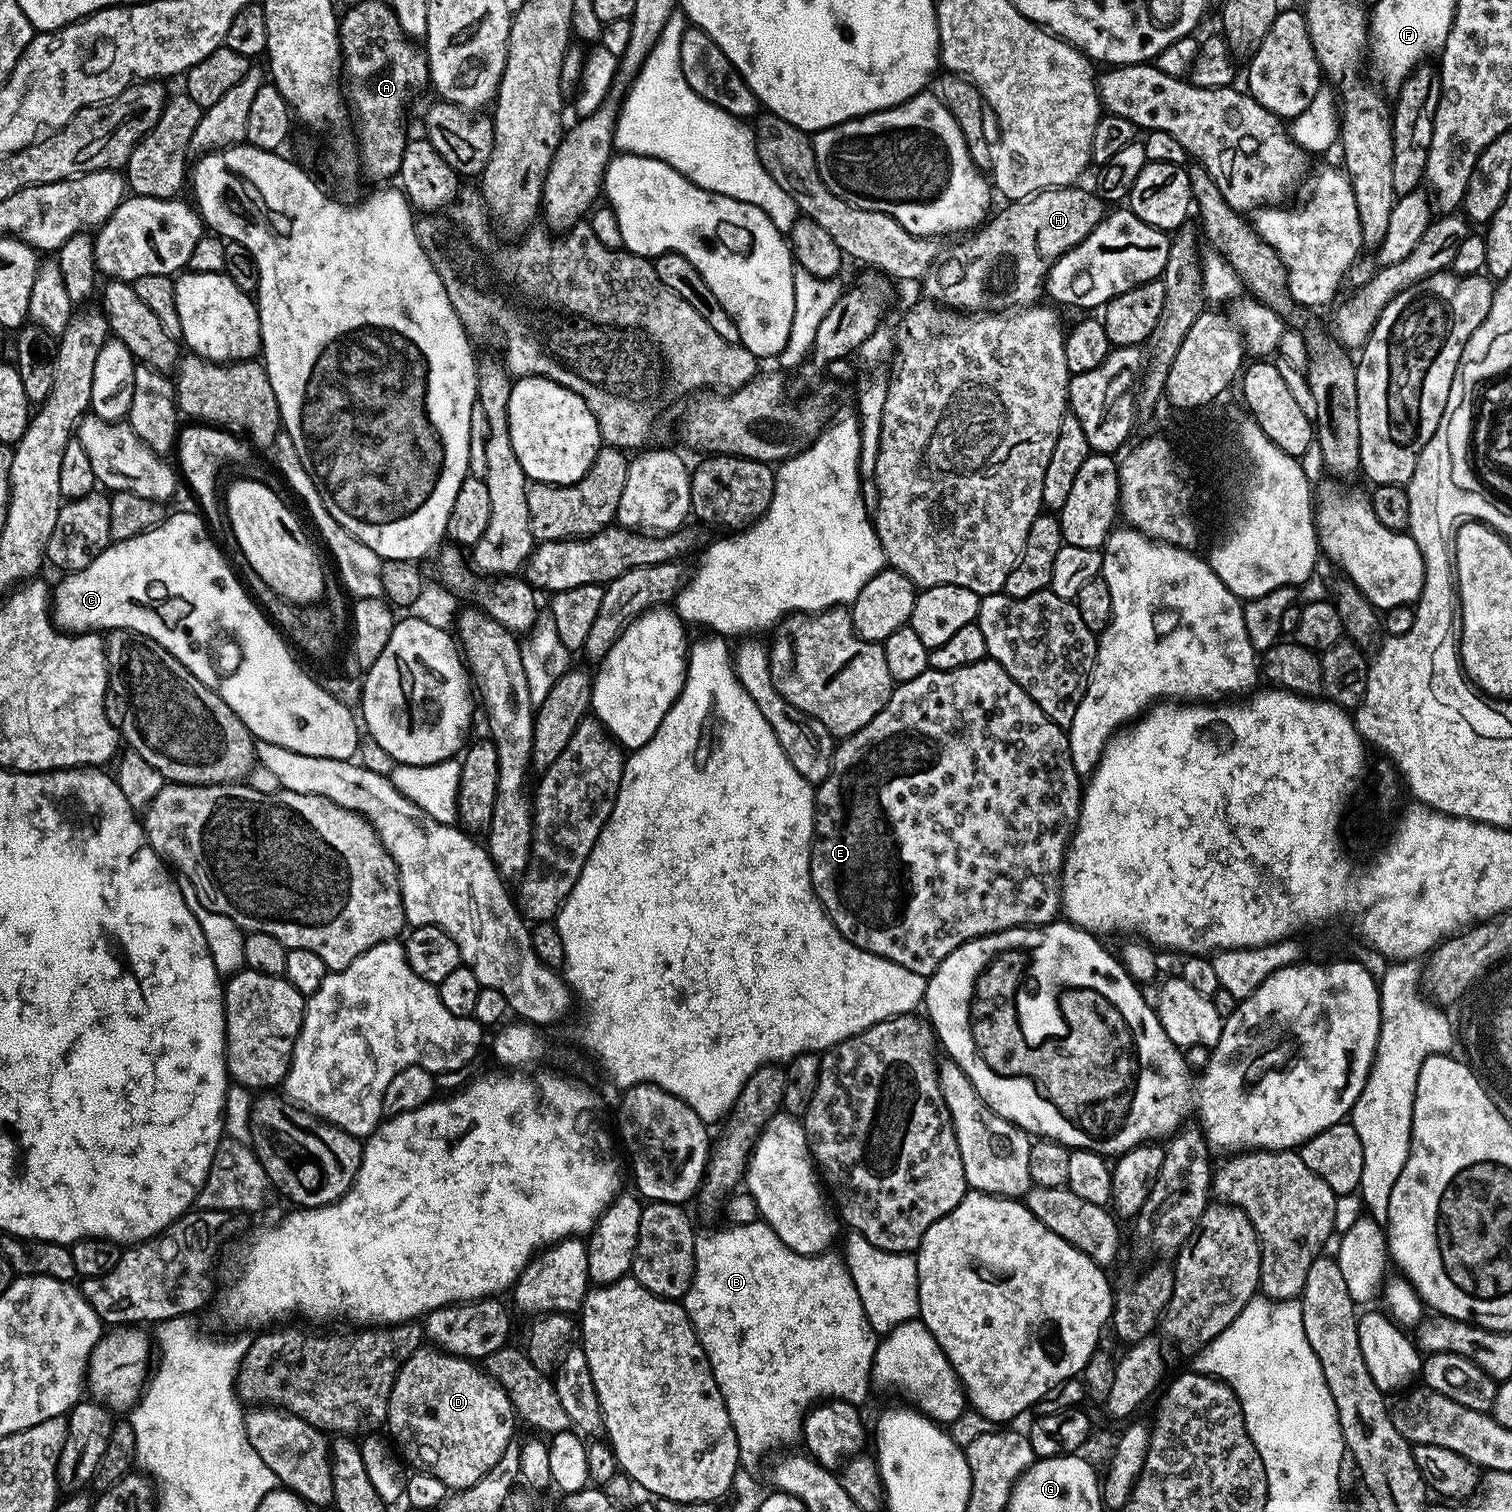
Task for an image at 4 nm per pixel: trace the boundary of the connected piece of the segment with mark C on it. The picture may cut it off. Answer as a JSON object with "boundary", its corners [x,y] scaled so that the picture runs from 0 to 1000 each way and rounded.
{"boundary":[[[129,338],[128,339],[116,339],[114,341],[113,339],[108,347],[85,357],[78,357],[72,360],[71,364],[67,366],[65,366],[65,369],[62,369],[62,372],[60,372],[60,374],[57,374],[51,378],[44,379],[42,382],[42,384],[38,389],[36,389],[33,394],[33,409],[34,412],[43,419],[55,419],[62,417],[73,417],[75,415],[85,415],[87,418],[94,419],[97,423],[104,425],[104,427],[107,427],[113,434],[118,435],[118,438],[120,438],[120,440],[123,440],[123,443],[126,446],[128,446],[128,448],[131,448],[131,451],[134,451],[138,455],[140,455],[144,458],[146,463],[149,464],[149,467],[152,467],[152,470],[155,470],[155,472],[157,472],[159,477],[164,481],[165,484],[169,489],[181,491],[183,493],[189,493],[189,496],[194,496],[197,499],[215,500],[222,503],[233,503],[235,497],[235,476],[233,474],[235,474],[233,469],[226,467],[226,464],[222,463],[215,456],[214,452],[209,450],[208,452],[198,442],[198,438],[193,435],[194,429],[192,428],[191,424],[186,420],[183,413],[175,407],[173,400],[171,402],[161,392],[158,382],[153,379],[153,374],[148,371],[145,361],[138,355],[138,352],[135,350],[135,347],[136,347],[136,342]]]}

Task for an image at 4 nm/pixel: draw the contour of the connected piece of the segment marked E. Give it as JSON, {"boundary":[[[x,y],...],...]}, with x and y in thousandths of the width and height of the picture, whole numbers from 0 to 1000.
{"boundary":[[[651,435],[644,438],[642,440],[636,440],[634,443],[626,443],[620,444],[614,443],[610,444],[607,448],[604,448],[599,452],[593,452],[590,456],[590,461],[586,464],[586,467],[581,471],[577,476],[569,484],[564,487],[559,487],[552,493],[550,498],[550,511],[539,522],[540,527],[540,549],[537,554],[537,569],[536,575],[537,576],[537,585],[540,589],[540,593],[542,598],[547,602],[556,617],[560,619],[561,622],[566,624],[579,632],[586,634],[594,639],[599,639],[599,642],[604,642],[604,644],[610,644],[612,647],[619,642],[620,639],[624,636],[631,628],[634,628],[639,623],[646,622],[647,619],[654,619],[658,616],[664,616],[666,614],[676,614],[678,612],[687,612],[695,611],[699,608],[702,601],[702,575],[705,562],[709,555],[709,552],[712,546],[712,542],[714,540],[714,530],[716,528],[716,513],[712,511],[709,503],[709,497],[706,495],[706,485],[704,482],[700,481],[692,472],[668,448],[663,440],[655,435]]]}

